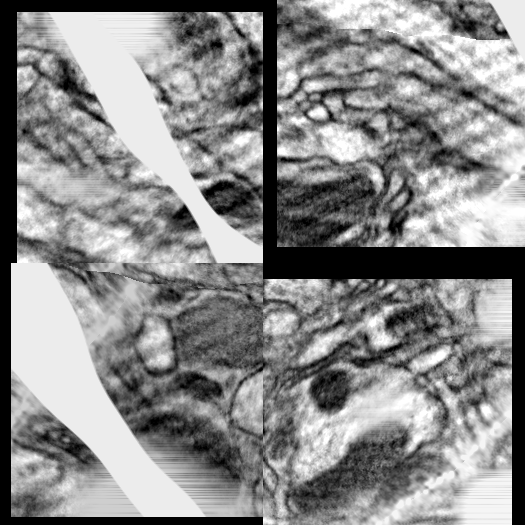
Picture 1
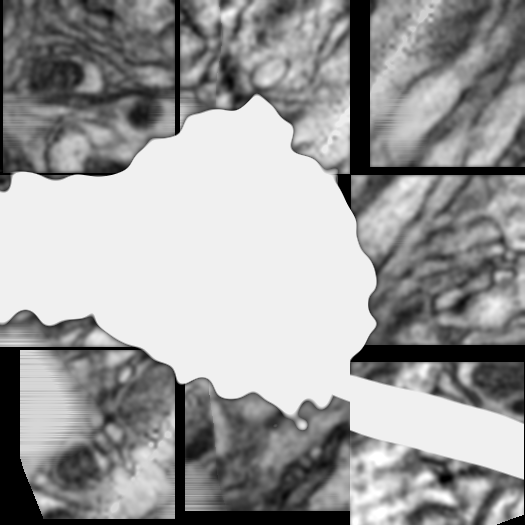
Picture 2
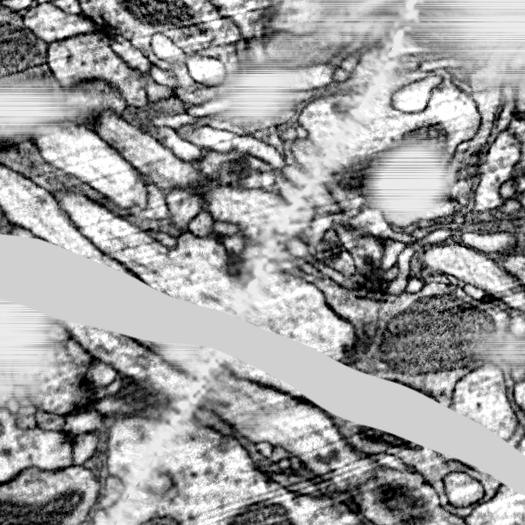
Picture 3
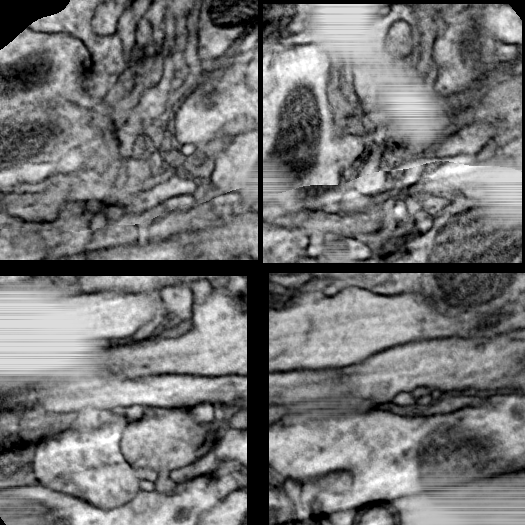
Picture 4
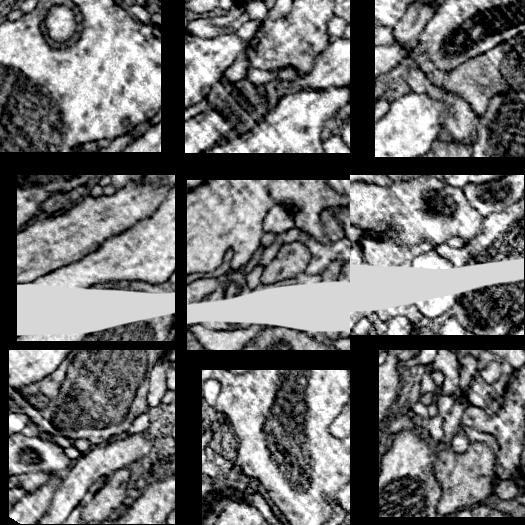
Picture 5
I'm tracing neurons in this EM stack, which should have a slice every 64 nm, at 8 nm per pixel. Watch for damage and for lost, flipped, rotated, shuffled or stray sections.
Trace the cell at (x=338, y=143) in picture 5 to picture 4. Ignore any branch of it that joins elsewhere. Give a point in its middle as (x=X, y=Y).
(x=179, y=298)

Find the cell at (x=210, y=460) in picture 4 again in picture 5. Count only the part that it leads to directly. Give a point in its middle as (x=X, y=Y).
(x=255, y=9)

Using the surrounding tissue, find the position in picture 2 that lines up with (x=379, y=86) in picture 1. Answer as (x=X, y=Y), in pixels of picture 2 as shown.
(x=432, y=275)

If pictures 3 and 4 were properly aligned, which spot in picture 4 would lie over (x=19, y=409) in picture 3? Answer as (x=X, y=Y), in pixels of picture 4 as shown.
(x=155, y=484)

